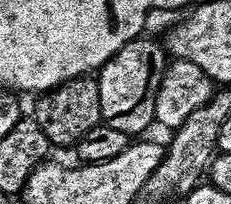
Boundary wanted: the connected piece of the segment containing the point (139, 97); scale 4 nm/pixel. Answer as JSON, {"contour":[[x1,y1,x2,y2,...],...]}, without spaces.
{"contour":[[140,37,121,45,109,61,98,68,97,78,101,93,101,120,106,126,121,129,128,137,139,137,147,126,155,123,155,102,161,77,169,56,166,46,155,39]]}

